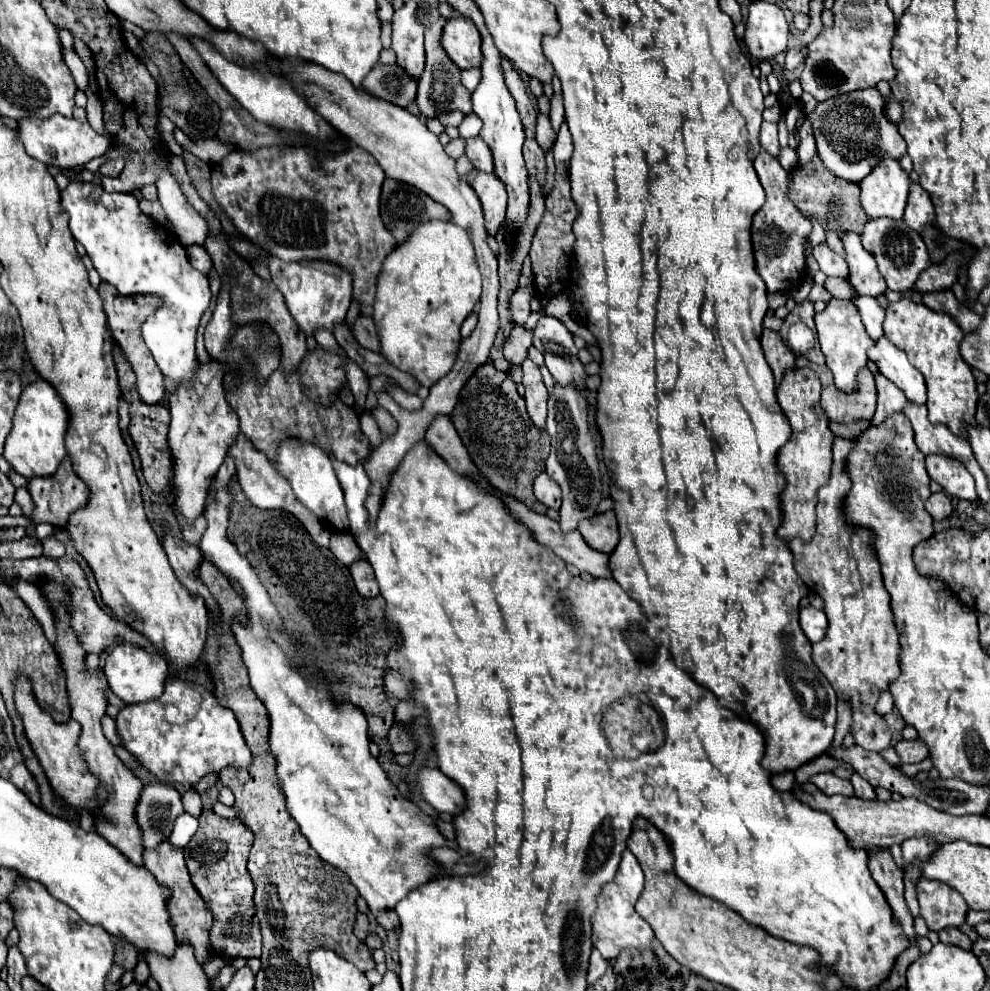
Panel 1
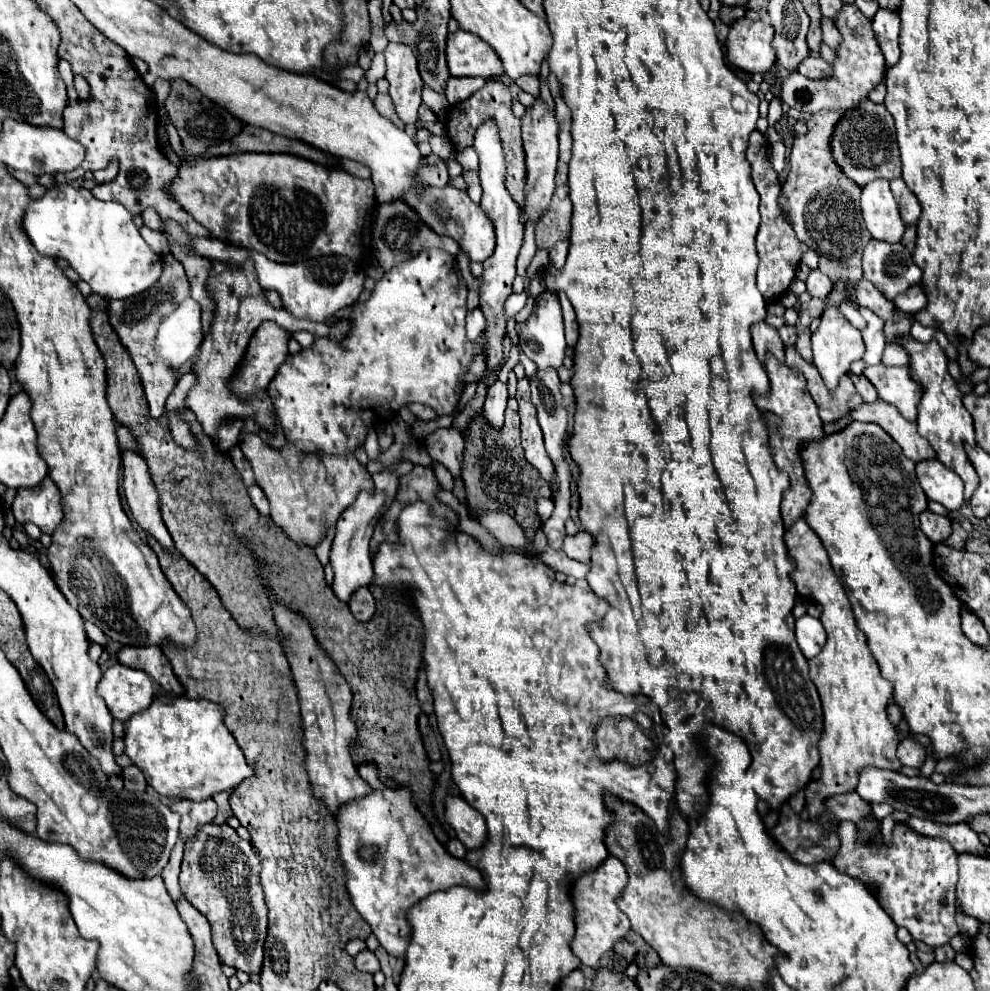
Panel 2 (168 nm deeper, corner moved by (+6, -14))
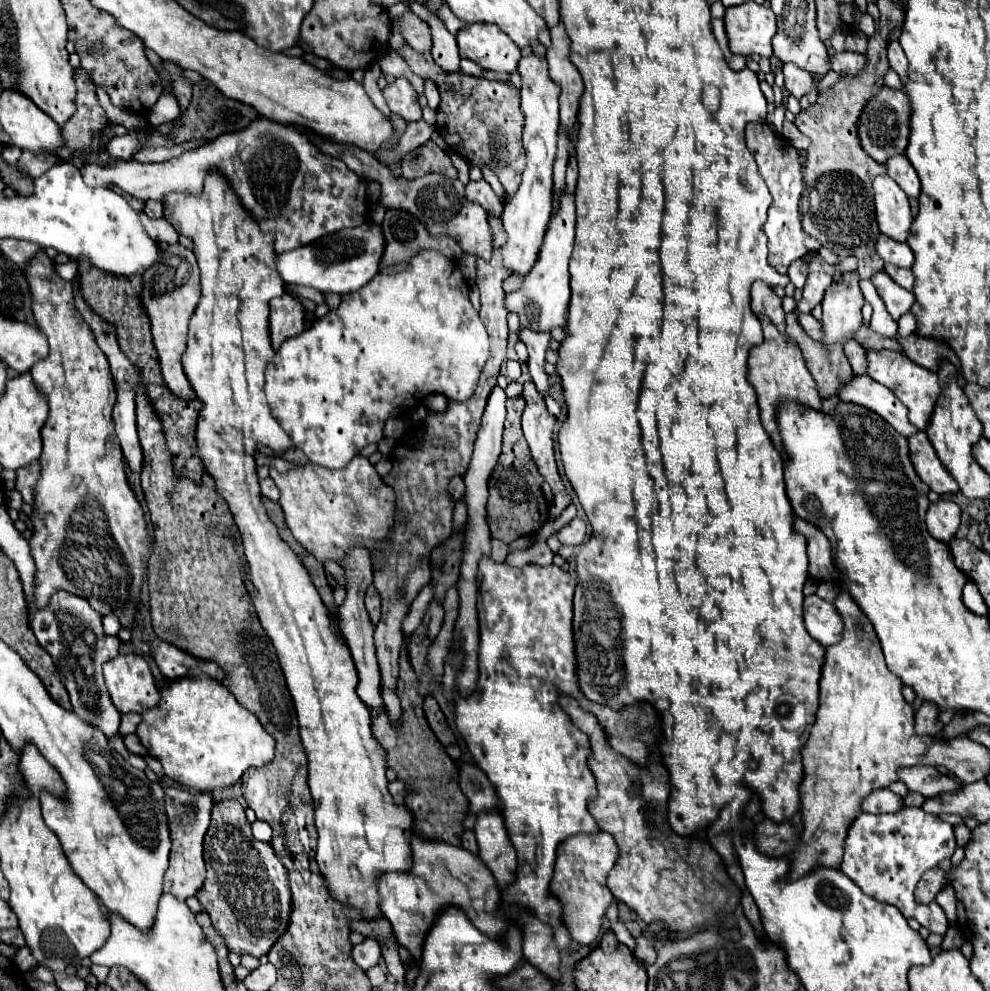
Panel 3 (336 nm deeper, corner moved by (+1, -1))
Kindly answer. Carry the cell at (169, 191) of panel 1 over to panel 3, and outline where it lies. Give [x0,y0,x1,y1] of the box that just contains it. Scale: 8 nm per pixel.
[276,224,384,294]

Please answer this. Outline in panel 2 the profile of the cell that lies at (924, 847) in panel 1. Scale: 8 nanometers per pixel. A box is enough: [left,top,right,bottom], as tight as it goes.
[831,821,959,947]

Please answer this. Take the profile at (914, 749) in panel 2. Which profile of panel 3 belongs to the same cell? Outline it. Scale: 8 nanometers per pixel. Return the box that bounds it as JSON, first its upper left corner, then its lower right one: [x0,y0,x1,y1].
[914,702,942,736]

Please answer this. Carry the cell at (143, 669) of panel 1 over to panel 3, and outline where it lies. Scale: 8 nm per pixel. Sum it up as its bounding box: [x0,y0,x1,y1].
[104,654,160,712]

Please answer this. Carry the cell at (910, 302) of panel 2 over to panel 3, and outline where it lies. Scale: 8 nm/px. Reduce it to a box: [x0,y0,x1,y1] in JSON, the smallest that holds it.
[884,266,914,290]

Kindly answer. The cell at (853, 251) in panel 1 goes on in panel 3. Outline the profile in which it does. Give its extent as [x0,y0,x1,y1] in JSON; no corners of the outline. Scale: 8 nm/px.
[872,270,916,320]

